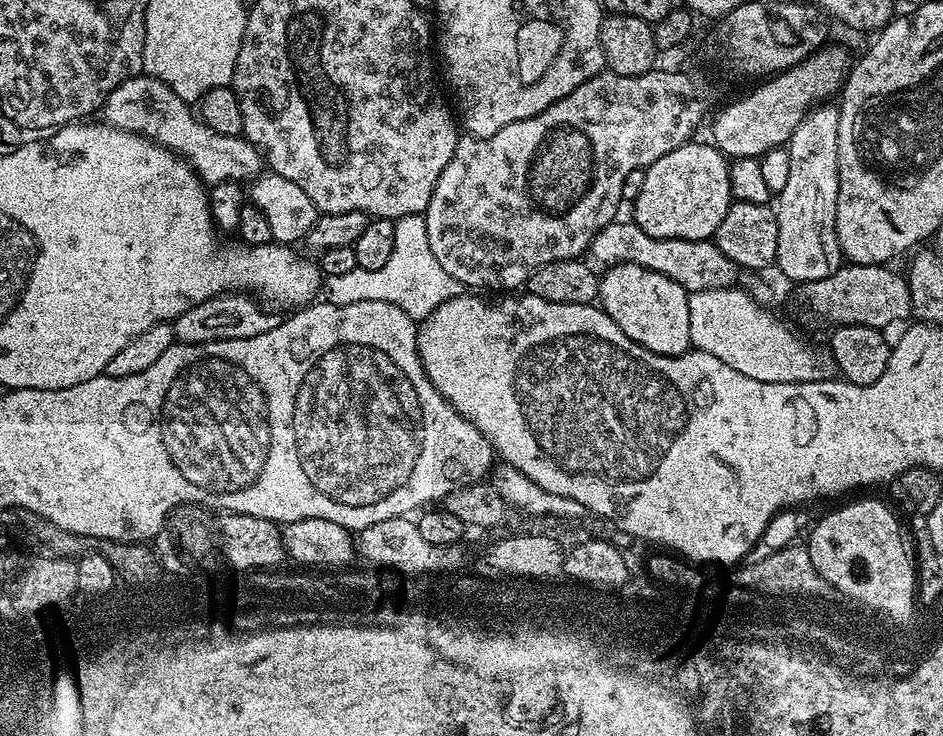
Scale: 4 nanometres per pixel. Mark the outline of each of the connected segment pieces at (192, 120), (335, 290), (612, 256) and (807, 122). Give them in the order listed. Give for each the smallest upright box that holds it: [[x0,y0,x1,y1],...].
[[102,74,266,186],[322,215,462,322],[591,220,740,293],[774,102,842,282]]

